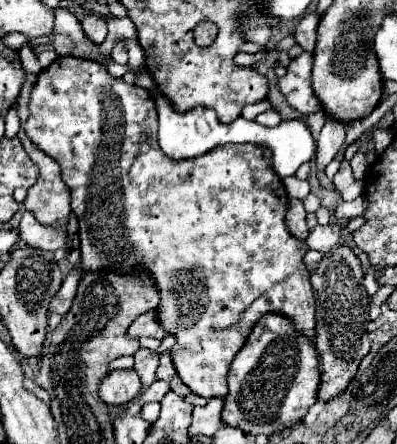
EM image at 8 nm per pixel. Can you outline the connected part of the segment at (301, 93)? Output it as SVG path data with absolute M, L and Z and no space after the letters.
M303 52L301 56L291 60L287 74L279 78L279 90L283 92L287 102L305 116L321 110L321 104L311 90L311 64L313 64L313 54Z

